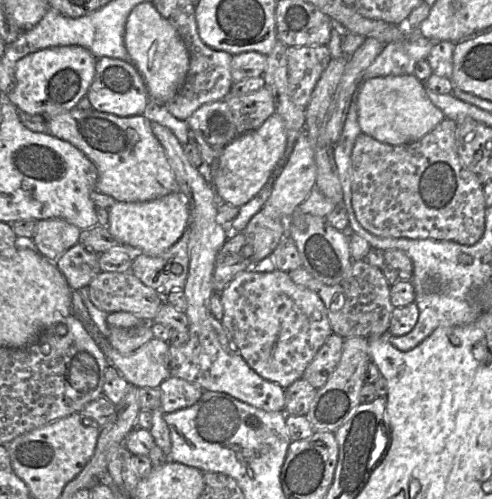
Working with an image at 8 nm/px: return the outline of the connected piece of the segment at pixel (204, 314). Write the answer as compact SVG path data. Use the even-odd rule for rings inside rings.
M150 122L150 128L166 153L180 192L186 197L189 207L189 271L183 288L187 299L185 312L189 319L189 339L182 345L169 344L170 374L198 384L204 390L229 393L265 411L284 411L285 389L278 383L261 377L248 365L240 352L231 346L230 333L210 309L210 298L215 292L212 283L215 259L229 237L227 226L217 222L218 206L222 201L218 199L213 186L190 163L173 132L157 122Z

